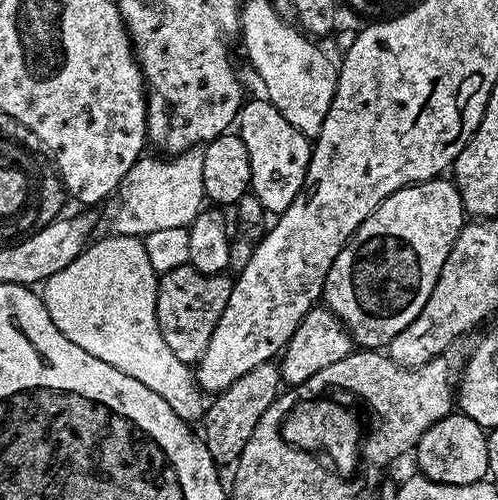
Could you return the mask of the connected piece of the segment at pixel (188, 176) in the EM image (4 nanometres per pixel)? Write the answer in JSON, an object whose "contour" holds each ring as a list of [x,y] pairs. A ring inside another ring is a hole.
{"contour":[[[197,147],[160,159],[164,161],[151,161],[148,155],[141,156],[140,160],[134,163],[134,167],[130,167],[130,171],[122,179],[120,188],[114,194],[116,206],[112,209],[111,232],[143,239],[152,231],[167,230],[169,227],[188,228],[206,205],[202,187],[203,154],[203,148]]]}

